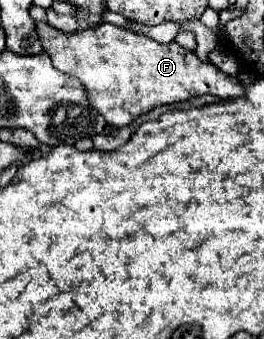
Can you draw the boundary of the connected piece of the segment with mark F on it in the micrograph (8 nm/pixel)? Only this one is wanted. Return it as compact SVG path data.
M37 22L37 34L53 66L79 78L89 104L117 128L131 124L139 114L155 106L185 102L199 94L213 94L223 100L243 96L243 86L235 78L229 78L209 62L201 62L177 42L159 44L143 34L113 24L99 24L97 28L67 34L47 22Z

